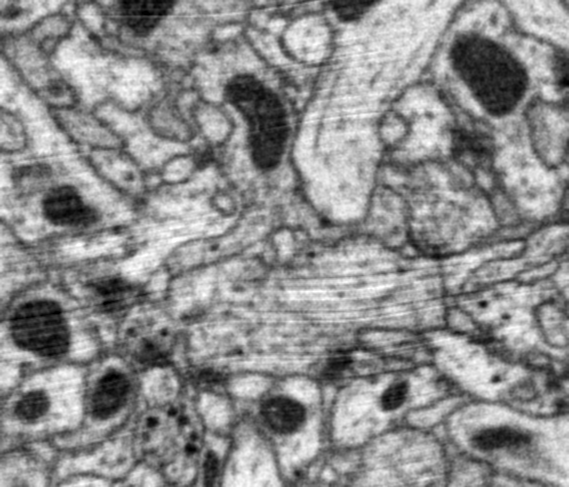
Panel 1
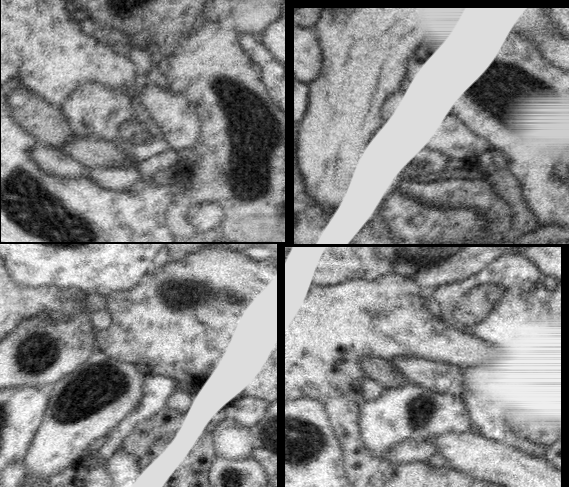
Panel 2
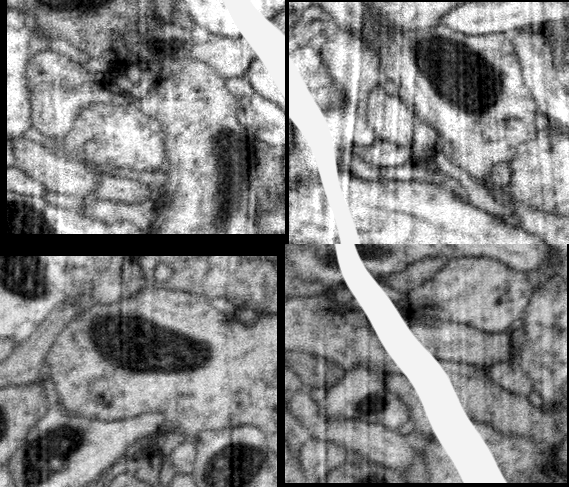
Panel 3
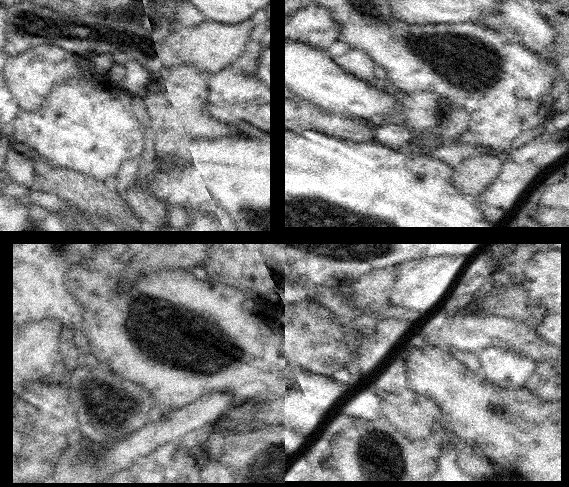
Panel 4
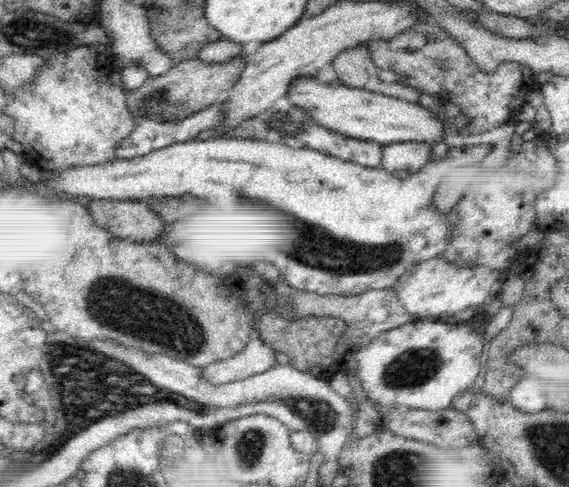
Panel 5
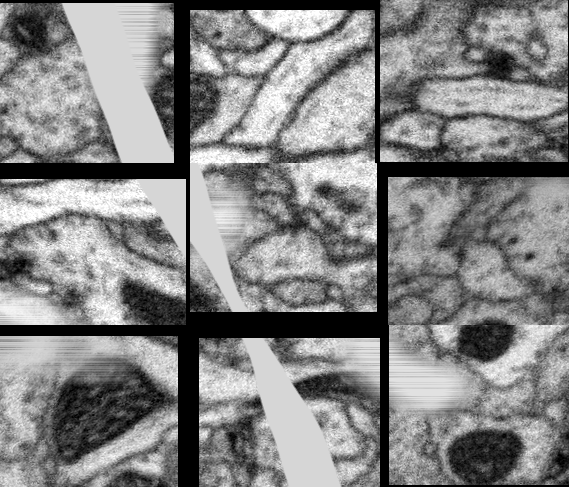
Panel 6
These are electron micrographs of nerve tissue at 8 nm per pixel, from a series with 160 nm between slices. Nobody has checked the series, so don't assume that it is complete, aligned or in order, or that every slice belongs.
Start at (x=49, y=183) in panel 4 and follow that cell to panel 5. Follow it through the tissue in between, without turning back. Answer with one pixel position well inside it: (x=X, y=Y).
(x=133, y=220)

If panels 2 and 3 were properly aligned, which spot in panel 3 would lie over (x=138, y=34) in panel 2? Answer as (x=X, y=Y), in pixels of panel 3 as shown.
(x=107, y=71)

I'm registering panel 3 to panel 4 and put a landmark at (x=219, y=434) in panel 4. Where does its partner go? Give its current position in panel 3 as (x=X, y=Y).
(x=182, y=428)

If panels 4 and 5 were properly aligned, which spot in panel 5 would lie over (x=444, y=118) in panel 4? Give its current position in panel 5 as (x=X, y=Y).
(x=433, y=130)

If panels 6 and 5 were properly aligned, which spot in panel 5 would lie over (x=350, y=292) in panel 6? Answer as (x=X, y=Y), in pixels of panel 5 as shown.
(x=302, y=328)

